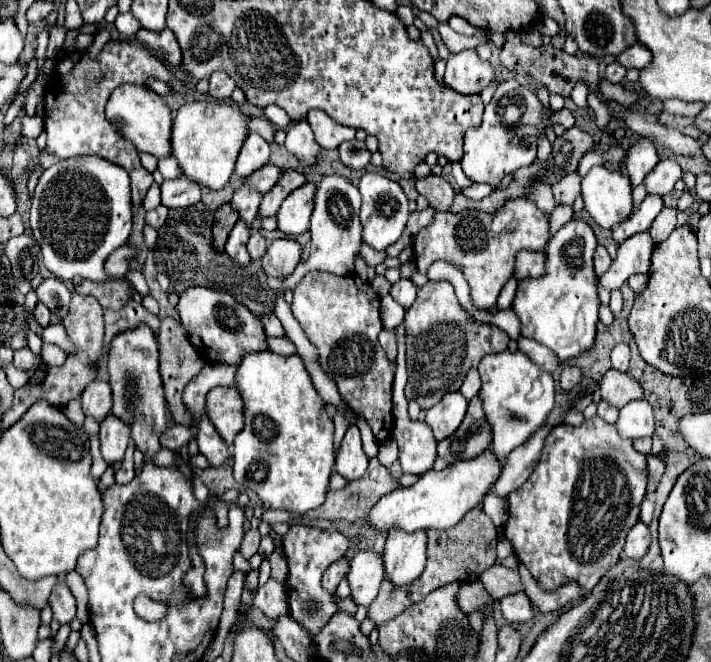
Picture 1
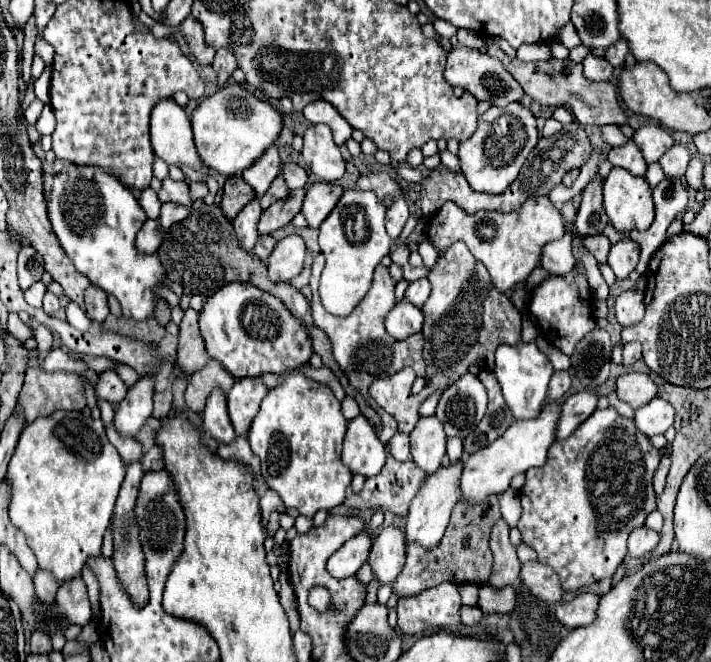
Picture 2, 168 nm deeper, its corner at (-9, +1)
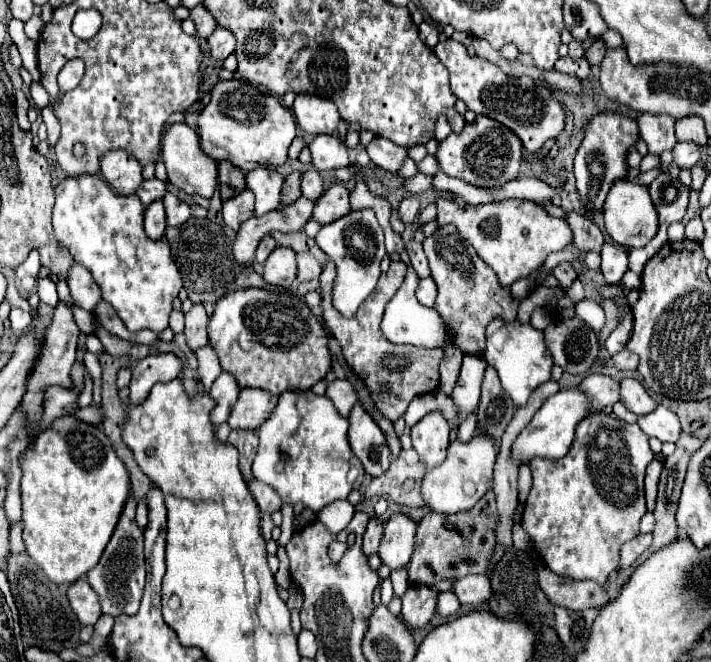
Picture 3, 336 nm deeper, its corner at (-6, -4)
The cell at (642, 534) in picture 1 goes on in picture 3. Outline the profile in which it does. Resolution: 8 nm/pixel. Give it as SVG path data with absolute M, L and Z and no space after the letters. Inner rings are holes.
M639 533L635 539L631 539L631 541L627 541L623 547L621 547L621 569L625 569L625 567L629 567L649 545L651 545L651 541L653 541L653 537L651 535L643 535L643 533Z

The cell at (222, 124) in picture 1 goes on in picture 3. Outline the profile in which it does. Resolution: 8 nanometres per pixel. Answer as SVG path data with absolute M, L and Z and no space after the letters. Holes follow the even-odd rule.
M229 79L219 81L211 91L209 105L199 113L197 135L201 149L215 163L231 161L243 171L255 167L283 165L287 161L287 149L297 135L293 113L279 103L277 97L261 93L253 85Z

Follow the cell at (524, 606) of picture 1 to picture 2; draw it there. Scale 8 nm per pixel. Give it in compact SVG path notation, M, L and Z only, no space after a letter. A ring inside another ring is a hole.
M488 582L480 584L480 592L478 592L478 608L484 614L494 614L494 612L502 612L508 614L512 612L516 604L516 592L512 586L504 586L504 588L492 588Z

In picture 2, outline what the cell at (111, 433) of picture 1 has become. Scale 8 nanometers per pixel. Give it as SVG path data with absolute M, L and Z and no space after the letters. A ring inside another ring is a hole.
M142 376L118 404L114 426L122 436L134 438L134 434L144 426L146 418L152 416L152 396L154 382L148 376Z

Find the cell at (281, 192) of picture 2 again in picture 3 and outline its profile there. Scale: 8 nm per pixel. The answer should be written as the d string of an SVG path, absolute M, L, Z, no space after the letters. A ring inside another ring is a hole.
M293 171L285 179L283 193L281 193L281 205L289 205L289 203L293 203L301 195L301 185L299 183L301 183L301 173L299 171Z

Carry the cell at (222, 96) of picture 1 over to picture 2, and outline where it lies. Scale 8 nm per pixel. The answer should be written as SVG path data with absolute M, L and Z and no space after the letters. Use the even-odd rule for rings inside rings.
M218 48L216 56L214 56L214 62L212 62L212 68L216 72L226 72L226 74L232 76L232 72L238 68L236 56L230 50L226 50L226 48Z

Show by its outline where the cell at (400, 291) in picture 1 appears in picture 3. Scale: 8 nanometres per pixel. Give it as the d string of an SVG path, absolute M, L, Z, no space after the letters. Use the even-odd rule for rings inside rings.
M431 277L421 279L421 281L419 281L419 287L417 287L417 291L415 291L417 301L419 301L421 305L425 305L425 307L433 307L435 295L437 295L437 289L435 289L433 279L431 279Z

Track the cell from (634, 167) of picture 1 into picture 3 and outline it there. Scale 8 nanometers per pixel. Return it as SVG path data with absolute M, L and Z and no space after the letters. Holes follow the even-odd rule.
M645 113L637 119L637 125L639 125L639 137L647 143L649 153L653 155L661 155L667 149L673 149L673 145L677 143L675 121L671 121L671 117L665 115L653 117Z

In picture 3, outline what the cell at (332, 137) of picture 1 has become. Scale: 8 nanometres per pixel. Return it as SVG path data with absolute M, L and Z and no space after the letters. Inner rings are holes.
M297 95L293 103L293 113L299 123L299 127L305 133L317 135L337 135L339 133L339 111L335 109L335 103L321 99L317 95Z

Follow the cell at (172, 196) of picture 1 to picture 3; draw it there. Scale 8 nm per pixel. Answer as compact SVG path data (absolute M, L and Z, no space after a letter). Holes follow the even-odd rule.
M155 177L151 181L143 181L141 189L137 191L137 197L143 201L145 207L149 207L153 201L159 201L167 195L167 187L163 181L157 181Z

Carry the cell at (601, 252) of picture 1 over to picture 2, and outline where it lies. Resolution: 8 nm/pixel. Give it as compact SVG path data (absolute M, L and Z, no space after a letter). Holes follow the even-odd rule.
M604 234L586 236L586 238L584 238L584 246L590 250L590 254L592 254L600 264L606 262L606 256L608 256L608 250L610 250L610 240L608 240Z

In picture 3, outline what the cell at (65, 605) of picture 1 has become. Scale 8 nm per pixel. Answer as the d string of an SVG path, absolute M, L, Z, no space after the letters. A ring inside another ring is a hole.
M85 579L75 581L67 587L67 597L73 613L77 615L81 625L95 625L95 621L101 615L101 605L97 599L97 593L91 589L91 585Z

